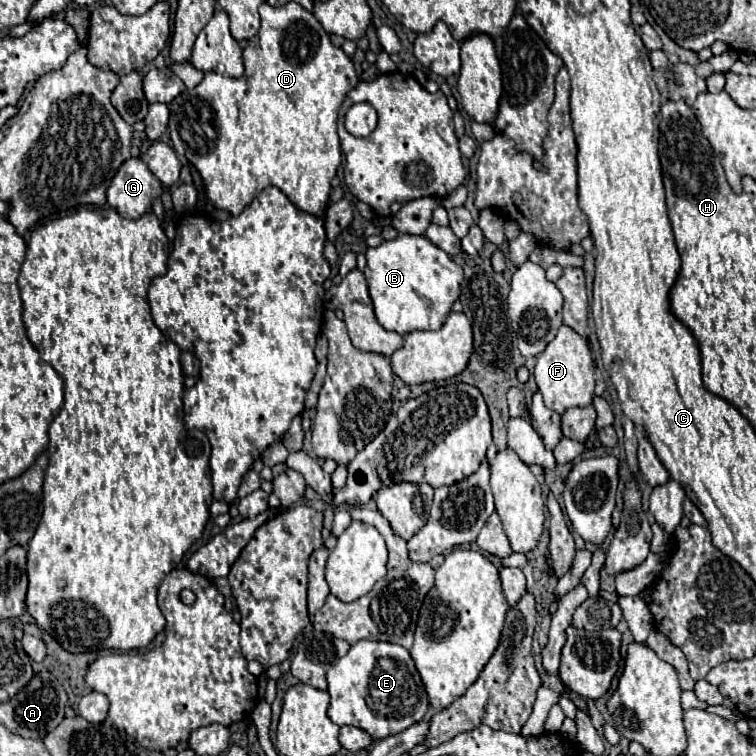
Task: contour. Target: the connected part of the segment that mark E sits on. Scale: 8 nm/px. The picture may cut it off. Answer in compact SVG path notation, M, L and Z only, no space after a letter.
M355 642L349 652L331 666L327 682L331 694L331 706L327 710L329 718L337 726L357 726L373 740L403 732L421 722L429 710L429 696L411 654L403 646L391 642Z

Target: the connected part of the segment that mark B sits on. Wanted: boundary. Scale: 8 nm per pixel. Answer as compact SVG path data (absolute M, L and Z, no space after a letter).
M399 234L395 240L385 240L381 246L369 248L363 274L379 324L397 334L441 328L453 302L461 294L463 282L463 270L449 254L431 244L425 236L409 234Z

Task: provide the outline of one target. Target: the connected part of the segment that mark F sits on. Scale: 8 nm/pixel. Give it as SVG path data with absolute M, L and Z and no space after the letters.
M561 326L557 336L547 344L545 352L537 356L535 364L535 382L539 392L543 394L545 406L557 414L565 414L569 408L585 408L591 406L595 378L593 378L593 356L587 348L585 338L575 334L569 326Z

